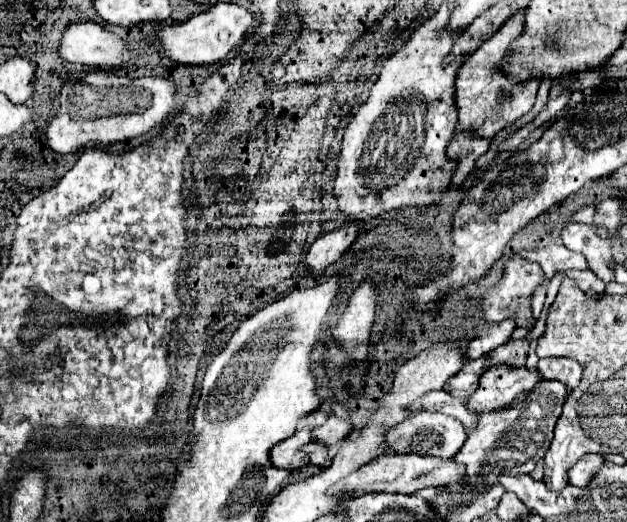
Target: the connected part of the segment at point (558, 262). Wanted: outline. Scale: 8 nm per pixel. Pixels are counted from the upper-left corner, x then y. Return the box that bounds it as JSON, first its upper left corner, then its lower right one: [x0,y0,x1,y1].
[519,244,587,278]

